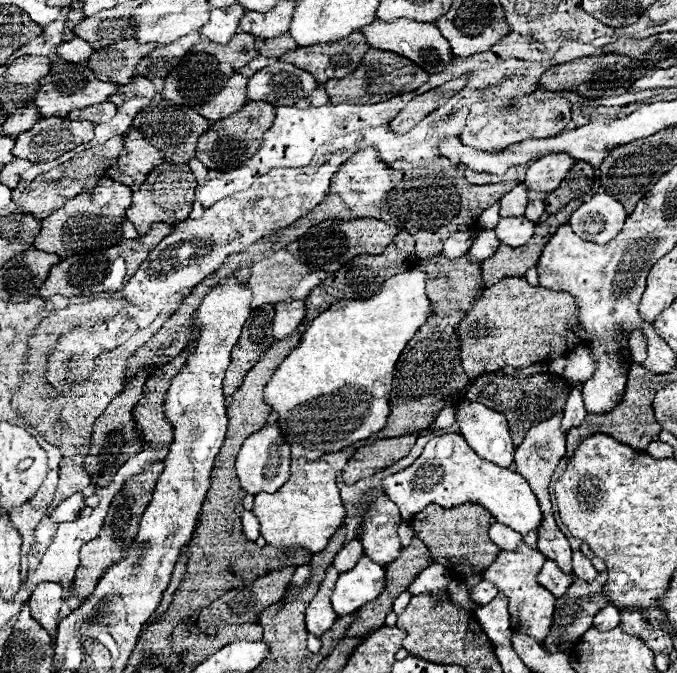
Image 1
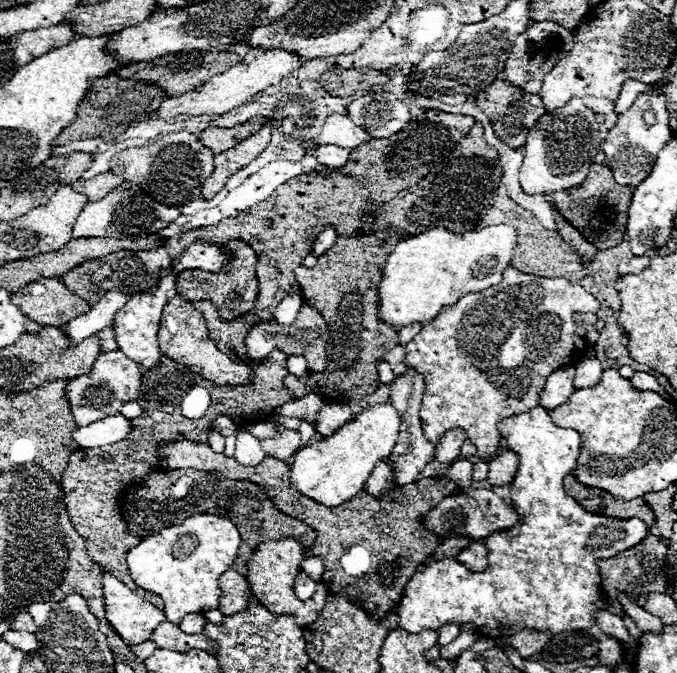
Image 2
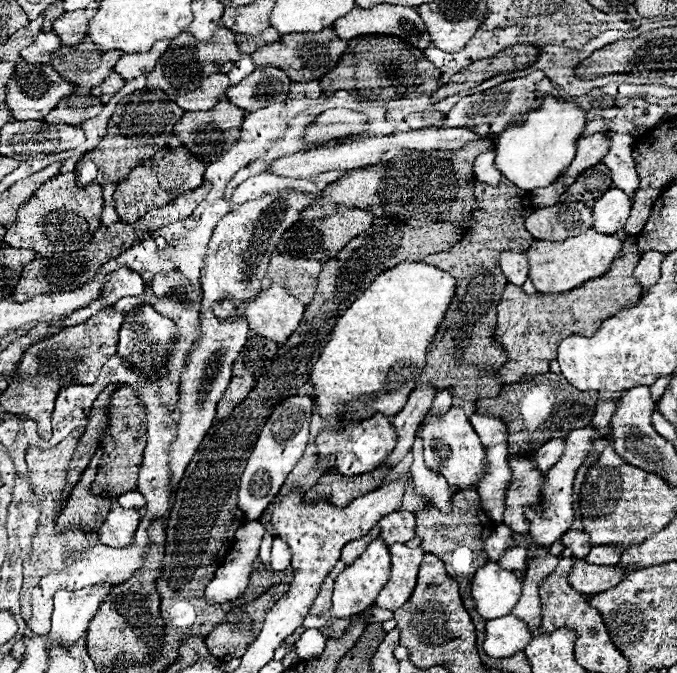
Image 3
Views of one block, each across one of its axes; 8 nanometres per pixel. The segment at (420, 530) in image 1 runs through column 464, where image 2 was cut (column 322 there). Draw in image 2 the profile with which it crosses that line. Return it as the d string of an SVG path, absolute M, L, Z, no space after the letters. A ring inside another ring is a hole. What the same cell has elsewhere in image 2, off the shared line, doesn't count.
M186 438L178 442L170 442L170 444L160 444L156 452L160 456L162 470L176 470L176 468L218 470L228 478L252 480L254 484L262 484L264 492L270 496L272 502L278 504L280 512L286 512L288 516L300 522L306 522L316 532L316 540L310 548L310 554L322 560L326 574L334 574L342 582L342 588L326 588L328 594L346 594L354 604L360 604L364 612L376 618L384 618L398 604L402 586L406 584L408 576L416 570L416 566L420 566L436 550L436 546L442 540L440 536L424 528L422 516L428 514L432 508L436 508L446 496L458 492L458 486L450 484L448 480L422 478L404 488L392 490L380 500L370 496L366 490L360 490L352 500L336 508L328 508L304 496L302 492L298 492L290 484L288 464L278 462L272 456L266 456L266 460L258 466L242 466L230 456L212 452L208 444L192 442ZM396 556L402 558L402 570L398 572L396 584L392 588L384 588L378 582L376 568L380 564L392 562Z

